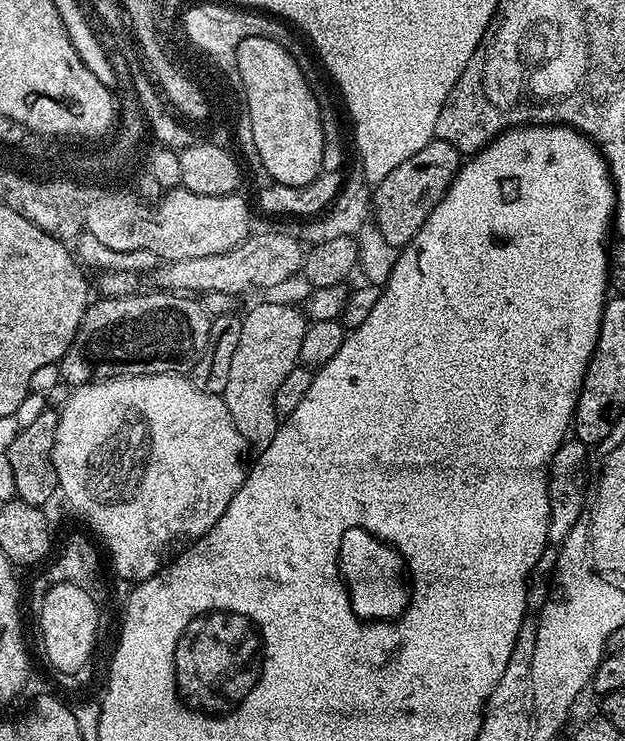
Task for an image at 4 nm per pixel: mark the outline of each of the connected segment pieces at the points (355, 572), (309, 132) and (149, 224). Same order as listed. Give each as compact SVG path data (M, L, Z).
M354 527L343 532L339 543L339 568L352 609L359 618L368 622L390 622L407 608L410 592L400 553L368 531Z
M261 36L242 38L242 42L238 42L235 55L242 86L245 88L245 100L248 103L250 125L253 130L250 143L258 157L259 164L266 166L269 174L286 186L301 188L314 182L314 178L322 171L322 150L324 149L322 122L324 118L321 101L316 101L316 96L312 93L311 86L308 85L309 77L300 69L296 59L279 40Z
M177 186L162 196L151 208L136 200L132 192L111 190L98 202L84 205L84 228L111 250L150 250L164 262L202 258L206 254L226 254L250 235L248 227L252 224L252 212L240 194L194 194L183 186Z

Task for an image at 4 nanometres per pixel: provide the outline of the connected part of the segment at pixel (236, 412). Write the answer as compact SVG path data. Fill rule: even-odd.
M256 304L242 316L242 338L238 338L238 346L234 350L234 359L230 362L230 378L226 381L226 390L222 393L226 410L230 410L230 418L245 443L256 450L262 450L274 442L274 434L278 427L278 417L274 406L274 394L278 394L278 386L282 386L286 374L300 364L302 338L306 334L310 321L299 307L292 304Z

